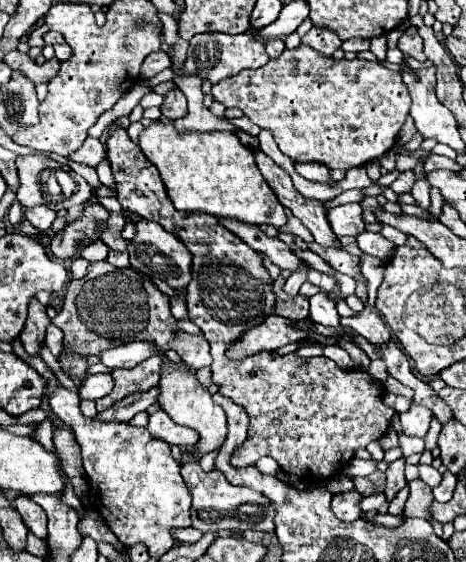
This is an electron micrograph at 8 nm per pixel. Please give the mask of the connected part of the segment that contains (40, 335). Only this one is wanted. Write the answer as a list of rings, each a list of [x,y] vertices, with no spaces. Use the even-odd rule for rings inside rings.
[[[32,299],[32,305],[28,305],[26,325],[20,333],[20,343],[28,355],[40,357],[40,349],[44,345],[48,325],[50,325],[50,319],[46,315],[46,307],[40,305],[36,299]]]

